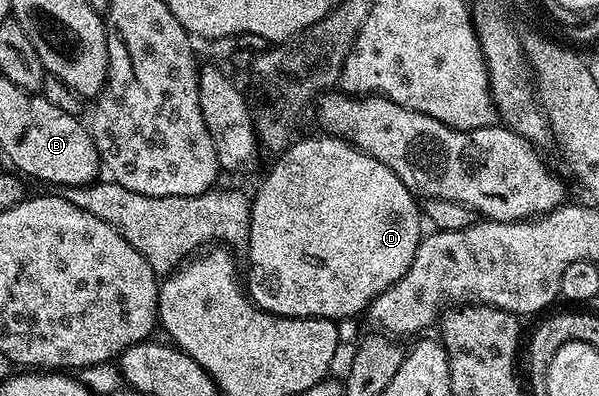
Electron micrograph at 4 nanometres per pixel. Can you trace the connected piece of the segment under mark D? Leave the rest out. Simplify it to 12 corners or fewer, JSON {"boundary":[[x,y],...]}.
{"boundary":[[324,132],[251,198],[254,306],[368,311],[404,276],[423,210]]}

